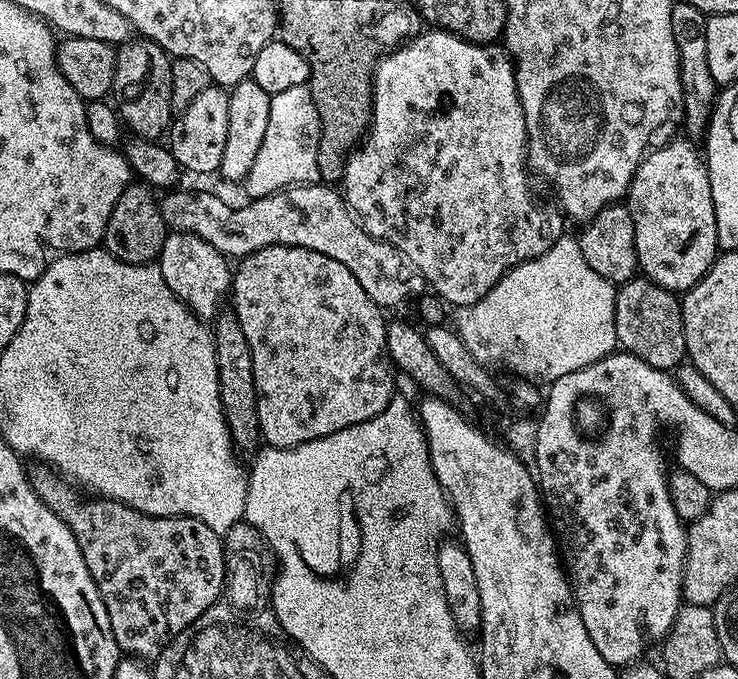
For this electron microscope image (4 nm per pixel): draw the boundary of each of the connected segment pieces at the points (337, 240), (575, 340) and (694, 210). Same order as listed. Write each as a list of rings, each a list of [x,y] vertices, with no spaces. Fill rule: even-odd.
[[[313,182],[310,184],[294,184],[290,188],[283,188],[274,194],[257,196],[249,199],[249,204],[244,204],[241,208],[231,208],[220,196],[215,196],[212,192],[180,192],[172,190],[160,204],[160,212],[164,216],[164,223],[174,232],[189,232],[214,246],[222,255],[229,258],[243,258],[262,250],[263,248],[273,247],[275,244],[282,246],[298,246],[306,250],[318,250],[318,254],[326,254],[326,258],[334,258],[334,262],[342,262],[354,278],[358,278],[362,290],[370,294],[370,298],[382,310],[396,308],[399,304],[415,301],[425,295],[426,285],[424,276],[394,246],[390,246],[384,240],[374,238],[360,224],[359,220],[352,215],[352,210],[348,203],[344,201],[343,195],[335,187],[323,182]]]
[[[565,234],[561,236],[560,241],[554,246],[550,246],[550,250],[546,254],[542,254],[536,260],[527,260],[523,266],[512,268],[506,276],[503,276],[499,282],[490,290],[490,294],[486,294],[486,298],[482,298],[478,302],[468,305],[466,308],[456,308],[455,327],[460,333],[462,342],[468,344],[469,350],[475,354],[482,354],[482,360],[485,365],[491,366],[493,369],[505,368],[508,372],[520,376],[524,372],[524,376],[528,380],[544,380],[543,382],[551,382],[562,378],[562,374],[570,374],[574,370],[586,364],[598,362],[600,357],[608,356],[614,350],[614,324],[612,323],[612,310],[614,307],[614,288],[613,285],[604,281],[601,276],[596,276],[594,270],[590,270],[586,266],[586,258],[582,258],[579,243],[574,242],[570,238],[571,235]]]
[[[673,138],[644,157],[628,187],[626,207],[634,218],[634,246],[639,271],[666,290],[683,294],[710,270],[718,255],[718,226],[714,214],[714,198],[710,198],[710,178],[703,155],[696,153],[691,139]]]

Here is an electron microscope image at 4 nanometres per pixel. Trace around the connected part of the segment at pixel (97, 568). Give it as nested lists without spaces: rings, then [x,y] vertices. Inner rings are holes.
[[[40,466],[37,469],[37,472],[33,471],[30,476],[32,488],[38,494],[38,498],[42,498],[42,502],[46,502],[46,506],[50,506],[50,510],[54,510],[54,514],[62,517],[66,522],[66,526],[70,526],[70,530],[78,542],[78,550],[82,550],[82,558],[86,558],[86,570],[90,570],[90,578],[94,578],[94,582],[102,594],[102,602],[106,606],[106,614],[110,614],[110,630],[114,634],[116,644],[120,647],[121,653],[127,654],[132,658],[139,658],[145,662],[155,661],[156,657],[160,655],[160,651],[175,636],[182,634],[182,630],[189,628],[220,597],[220,591],[223,590],[226,579],[224,571],[224,541],[221,533],[210,530],[210,526],[206,526],[206,522],[198,522],[193,516],[151,516],[145,512],[134,510],[117,500],[88,498],[85,504],[79,504],[76,501],[77,489],[69,481],[65,480],[63,476],[47,466]]]

